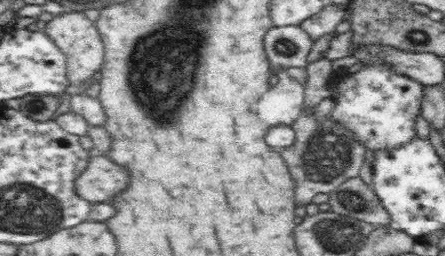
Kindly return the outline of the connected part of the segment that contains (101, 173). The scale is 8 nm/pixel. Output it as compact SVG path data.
M103 154L90 157L89 166L76 182L76 190L93 203L110 203L119 192L127 190L129 184L129 170Z

